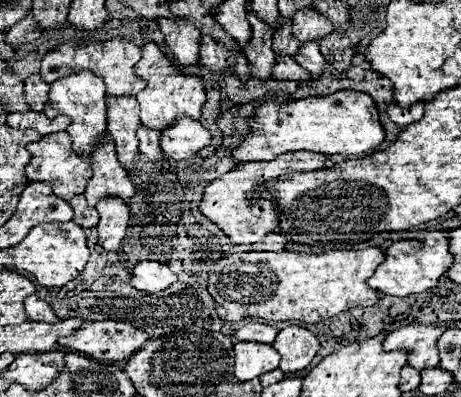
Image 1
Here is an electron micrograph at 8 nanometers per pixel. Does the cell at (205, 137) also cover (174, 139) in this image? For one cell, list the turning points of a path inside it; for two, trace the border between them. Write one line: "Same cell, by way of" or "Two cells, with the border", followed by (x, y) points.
Same cell, by way of (183, 144)

